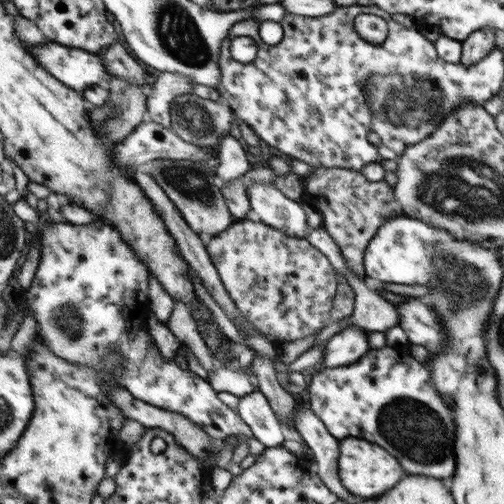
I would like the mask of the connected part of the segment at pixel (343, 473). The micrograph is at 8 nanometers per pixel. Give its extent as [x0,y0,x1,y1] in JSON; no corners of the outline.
[338,437,404,498]

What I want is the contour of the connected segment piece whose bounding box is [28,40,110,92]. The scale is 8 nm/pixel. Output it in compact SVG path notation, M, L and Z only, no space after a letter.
M50 40L43 45L29 45L28 51L38 62L41 62L41 65L50 74L54 75L54 78L57 78L64 86L68 86L74 90L82 90L84 92L94 85L105 86L106 81L110 78L110 74L107 72L101 58L97 54L90 53L87 50L62 46Z

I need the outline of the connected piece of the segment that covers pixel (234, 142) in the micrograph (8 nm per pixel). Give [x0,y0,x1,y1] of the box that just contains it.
[215,135,253,185]

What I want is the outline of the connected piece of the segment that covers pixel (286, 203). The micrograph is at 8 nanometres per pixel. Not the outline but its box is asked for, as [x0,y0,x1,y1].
[247,182,308,238]

